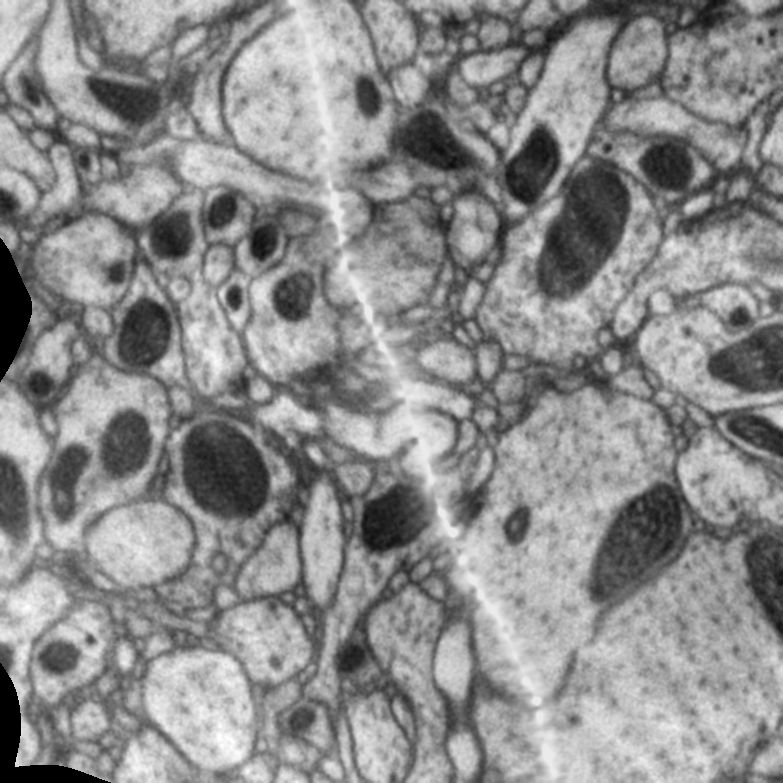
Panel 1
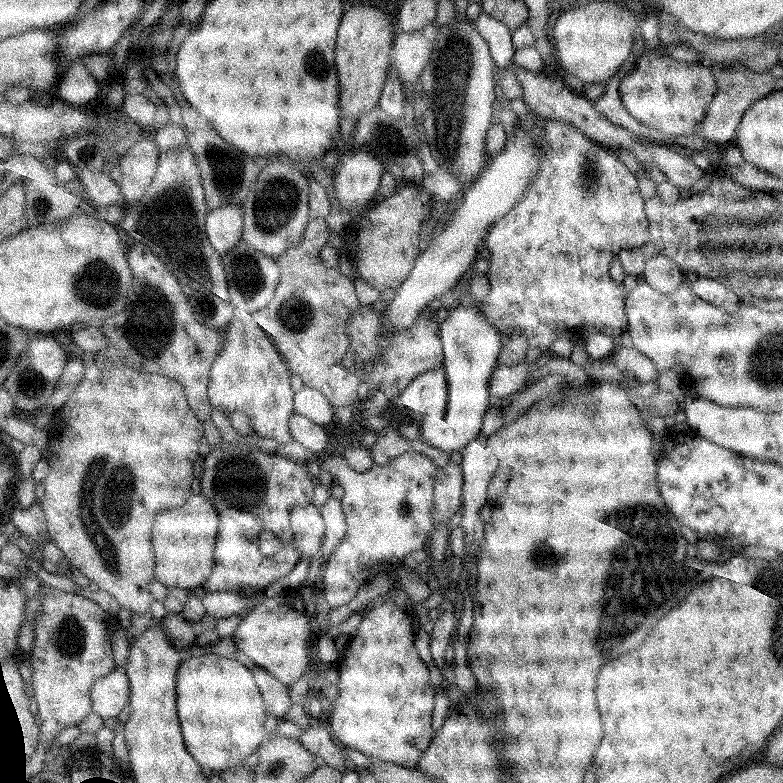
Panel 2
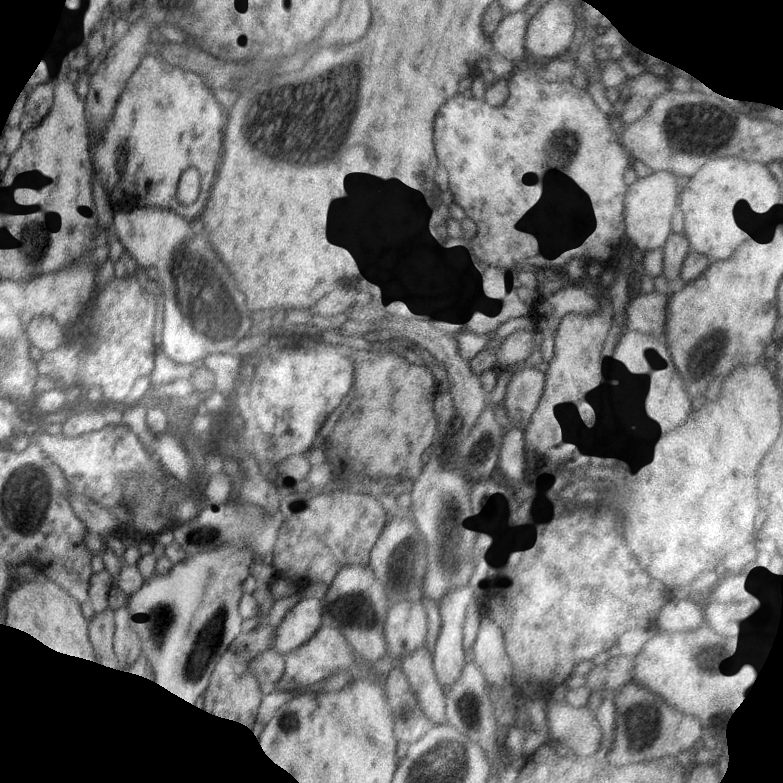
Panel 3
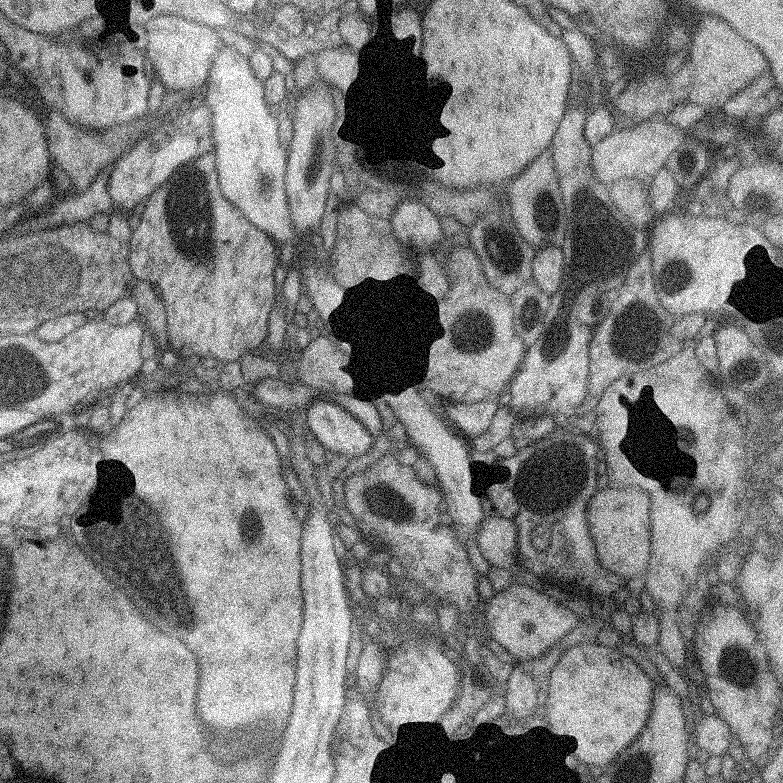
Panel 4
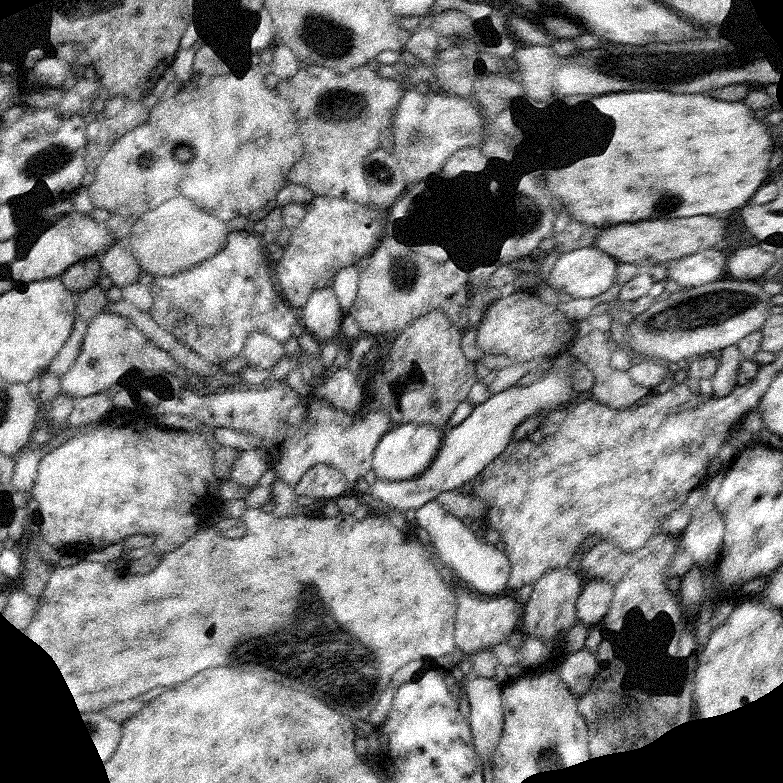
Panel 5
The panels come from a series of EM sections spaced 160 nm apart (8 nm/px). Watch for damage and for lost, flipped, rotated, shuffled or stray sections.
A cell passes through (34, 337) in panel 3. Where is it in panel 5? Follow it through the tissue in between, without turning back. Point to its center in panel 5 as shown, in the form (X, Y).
(577, 671)

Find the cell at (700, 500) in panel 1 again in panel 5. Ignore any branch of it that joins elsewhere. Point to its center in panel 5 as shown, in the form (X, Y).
(432, 764)

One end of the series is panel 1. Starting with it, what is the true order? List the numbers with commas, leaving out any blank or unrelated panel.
1, 4, 2, 5, 3

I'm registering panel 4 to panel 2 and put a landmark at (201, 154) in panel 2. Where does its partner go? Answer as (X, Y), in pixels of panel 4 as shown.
(562, 169)

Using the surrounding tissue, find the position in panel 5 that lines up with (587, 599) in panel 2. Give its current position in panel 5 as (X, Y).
(288, 628)

